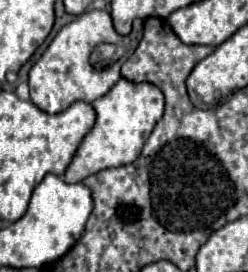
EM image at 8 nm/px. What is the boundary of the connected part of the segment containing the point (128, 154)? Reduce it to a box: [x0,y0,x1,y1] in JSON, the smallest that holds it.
[64,78,164,182]

